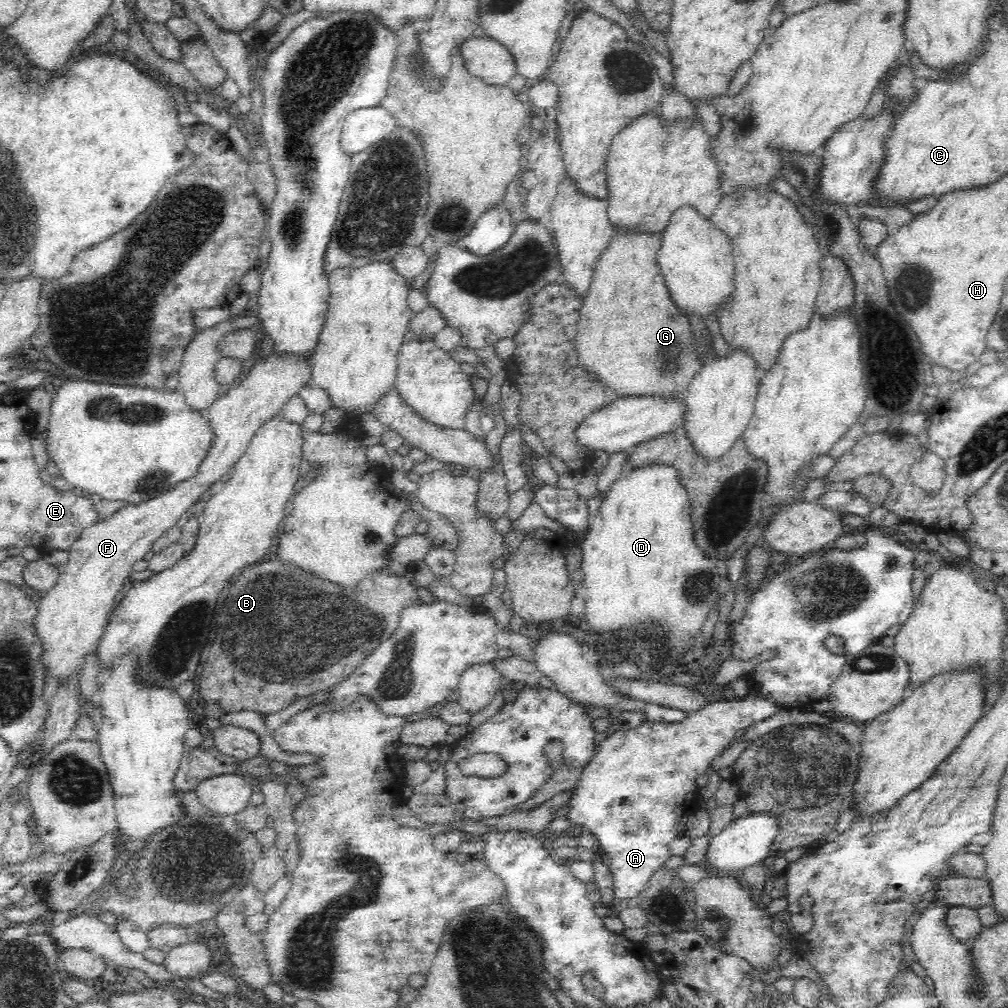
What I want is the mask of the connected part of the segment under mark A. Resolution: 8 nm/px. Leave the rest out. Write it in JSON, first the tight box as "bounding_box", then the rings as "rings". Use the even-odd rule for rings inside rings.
{"bounding_box":[566,697,780,900],"rings":[[[758,697],[731,699],[708,704],[692,713],[683,722],[662,723],[644,721],[630,730],[620,730],[607,736],[597,748],[595,758],[586,765],[580,782],[568,801],[566,820],[580,825],[594,835],[599,851],[606,856],[613,876],[614,900],[636,897],[648,884],[650,876],[670,860],[668,844],[686,834],[686,822],[699,809],[699,789],[696,778],[706,773],[714,758],[730,748],[743,729],[774,716],[780,707]]]}

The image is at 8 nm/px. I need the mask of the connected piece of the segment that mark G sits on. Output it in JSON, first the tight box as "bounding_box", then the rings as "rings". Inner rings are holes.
{"bounding_box":[576,226,702,397],"rings":[[[623,226],[614,227],[614,234],[609,239],[608,244],[601,250],[602,254],[596,258],[594,262],[594,270],[592,270],[591,281],[587,293],[583,296],[583,303],[580,309],[580,320],[578,323],[578,332],[576,338],[576,351],[578,351],[578,358],[580,363],[588,369],[594,371],[598,375],[599,382],[604,383],[604,387],[610,386],[616,389],[618,396],[626,397],[628,395],[643,395],[656,394],[658,395],[675,395],[678,391],[686,392],[693,374],[702,366],[695,361],[695,354],[693,354],[692,341],[690,341],[690,324],[687,315],[684,311],[676,305],[674,299],[670,296],[670,291],[664,282],[664,277],[659,270],[657,264],[656,252],[660,248],[660,234],[652,232],[652,230],[637,230],[637,228],[623,228]]]}

